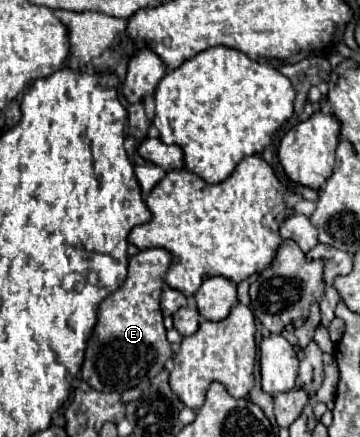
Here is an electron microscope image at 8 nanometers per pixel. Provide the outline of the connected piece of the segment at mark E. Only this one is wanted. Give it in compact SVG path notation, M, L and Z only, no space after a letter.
M163 248L137 252L129 260L127 280L119 286L119 290L101 302L97 324L87 342L85 362L81 368L81 378L91 388L119 394L129 388L139 388L155 378L165 368L165 362L173 356L159 308L163 278L171 266L171 260L171 254Z

